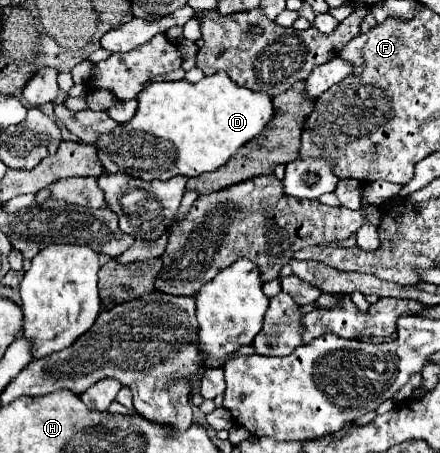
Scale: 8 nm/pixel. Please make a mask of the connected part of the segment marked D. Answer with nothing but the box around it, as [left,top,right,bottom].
[97,73,273,181]

